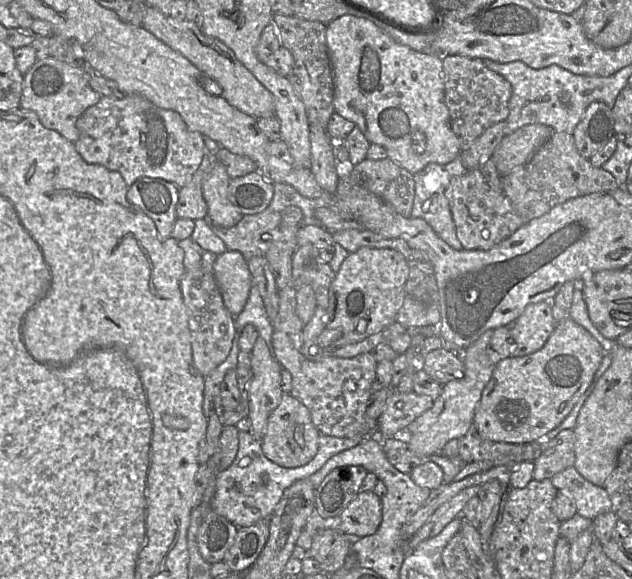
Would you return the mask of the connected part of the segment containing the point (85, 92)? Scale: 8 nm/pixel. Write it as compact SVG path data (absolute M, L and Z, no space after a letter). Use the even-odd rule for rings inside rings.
M52 56L39 59L24 74L19 107L35 112L44 127L58 132L74 143L79 138L77 119L102 97L90 87L91 73L95 72L88 67L73 67Z

